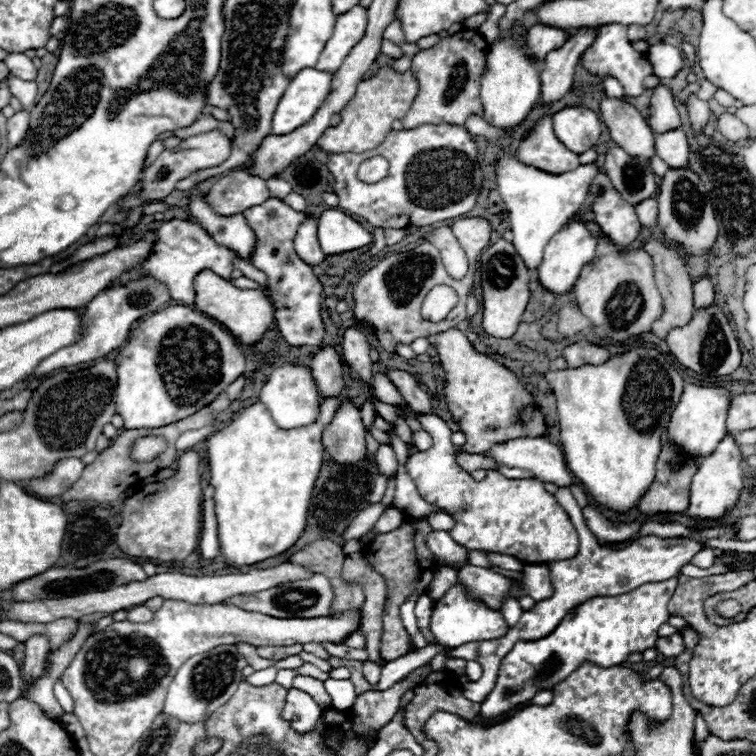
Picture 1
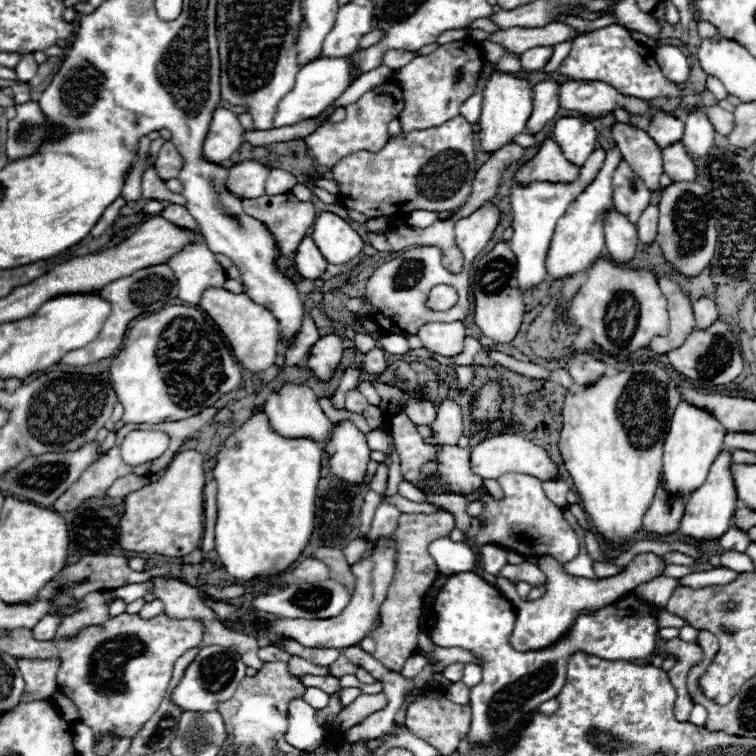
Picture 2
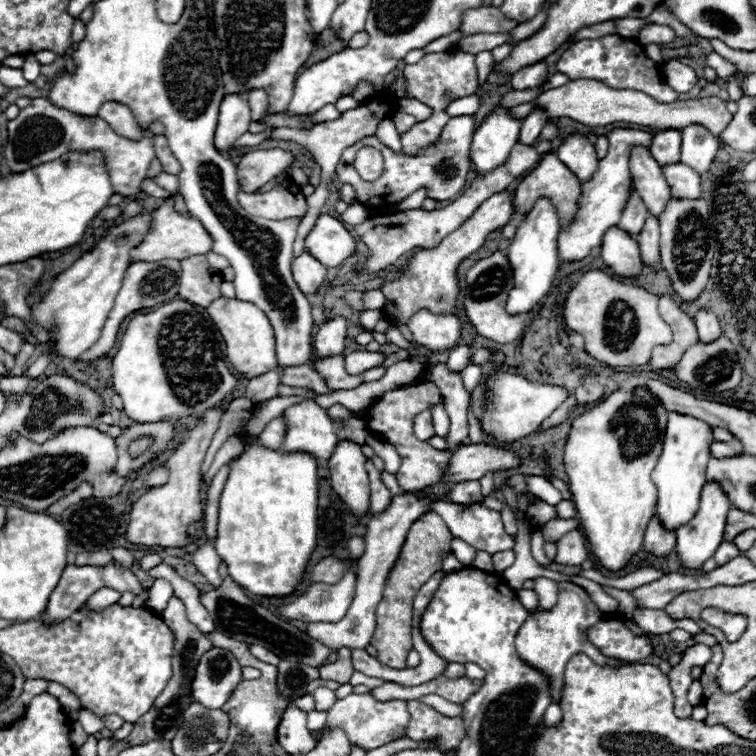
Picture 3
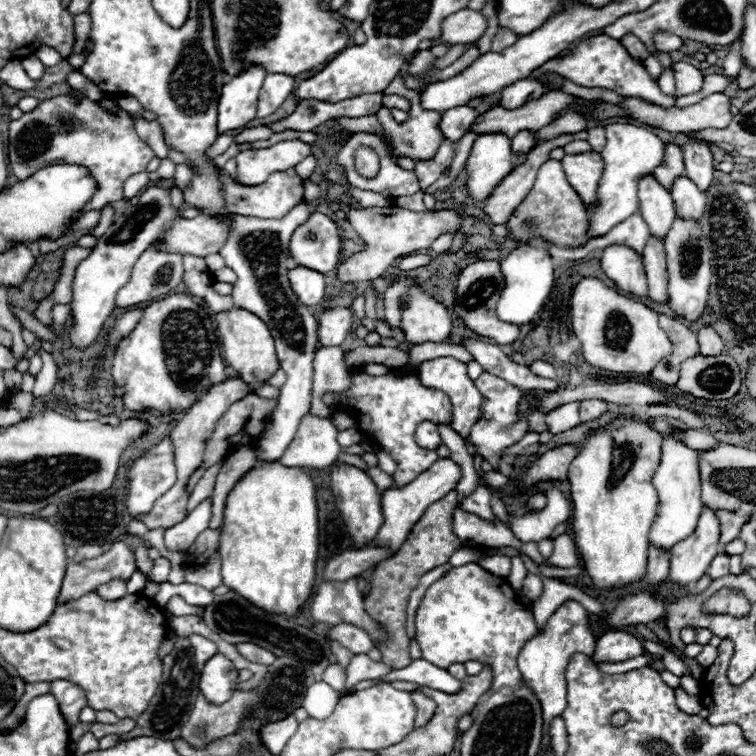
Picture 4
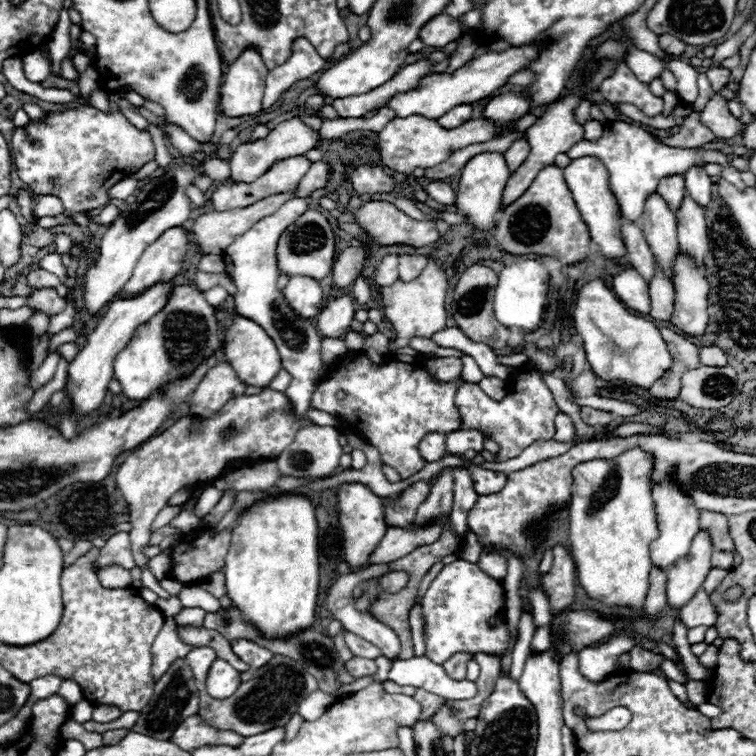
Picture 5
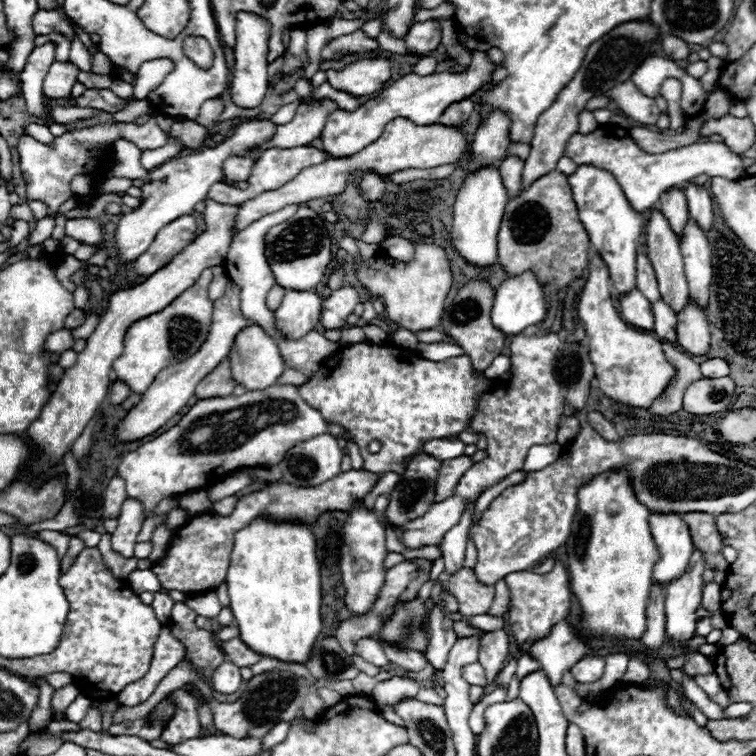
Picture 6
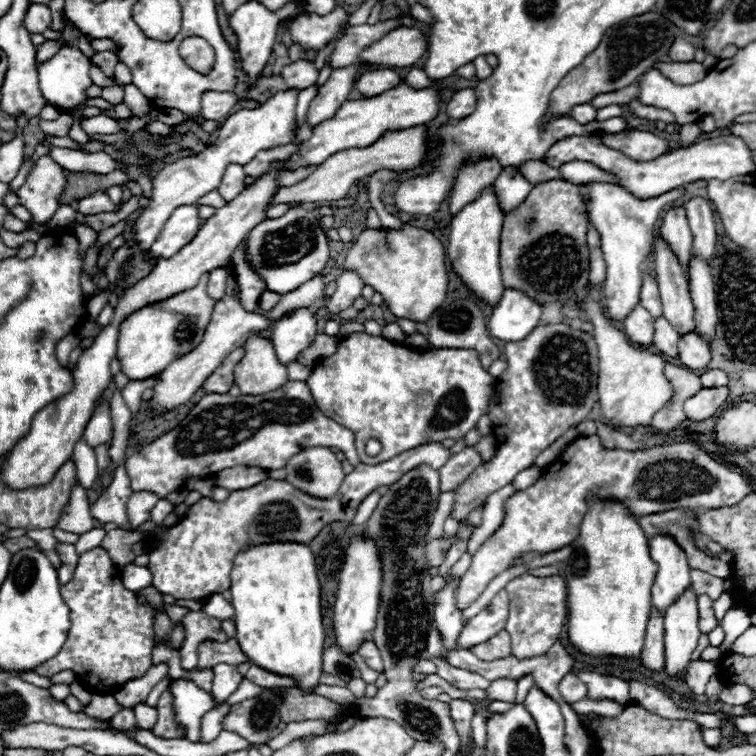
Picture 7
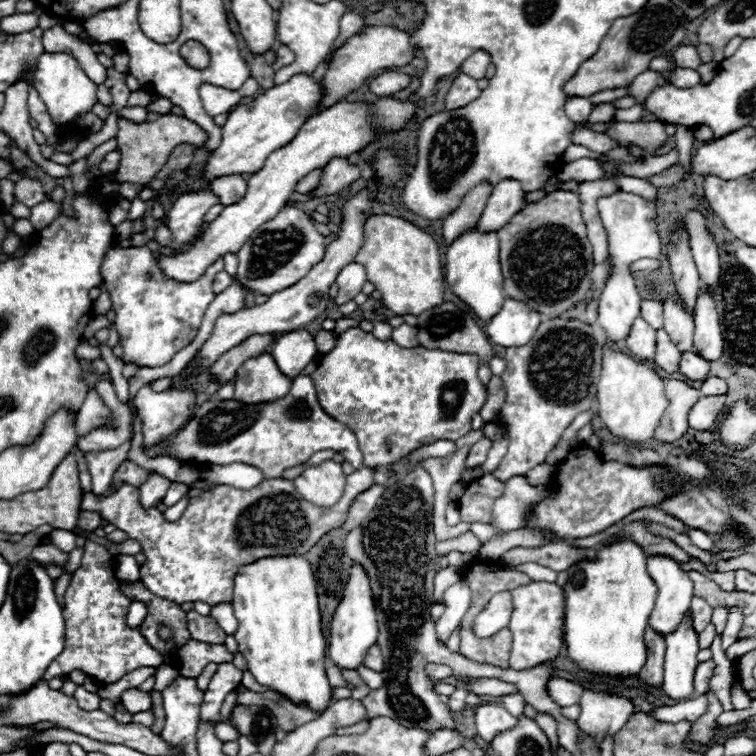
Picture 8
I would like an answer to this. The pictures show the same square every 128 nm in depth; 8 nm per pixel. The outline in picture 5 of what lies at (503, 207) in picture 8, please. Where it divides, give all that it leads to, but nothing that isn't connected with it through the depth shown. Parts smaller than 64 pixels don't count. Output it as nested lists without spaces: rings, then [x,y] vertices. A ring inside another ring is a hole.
[[[518,140],[518,142],[514,142],[514,146],[510,146],[506,150],[504,158],[506,158],[506,164],[508,164],[510,174],[514,174],[514,170],[528,158],[528,154],[530,154],[530,148],[528,148],[528,142],[526,140]]]

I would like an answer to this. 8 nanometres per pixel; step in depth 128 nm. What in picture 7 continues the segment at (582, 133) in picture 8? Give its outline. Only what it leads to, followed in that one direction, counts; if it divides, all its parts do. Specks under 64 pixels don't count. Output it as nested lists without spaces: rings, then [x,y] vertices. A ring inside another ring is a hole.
[[[632,130],[632,132],[618,132],[618,134],[604,134],[602,142],[614,150],[620,150],[622,154],[626,154],[632,160],[638,162],[646,162],[646,160],[654,160],[660,154],[664,154],[670,144],[668,140],[662,140],[650,132],[642,132],[642,130]],[[608,138],[620,138],[620,140],[608,140]]]

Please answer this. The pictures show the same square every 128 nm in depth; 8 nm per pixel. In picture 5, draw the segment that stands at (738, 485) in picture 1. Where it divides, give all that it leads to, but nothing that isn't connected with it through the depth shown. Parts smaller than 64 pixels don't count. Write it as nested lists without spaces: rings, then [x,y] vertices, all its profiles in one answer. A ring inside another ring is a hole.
[[[700,530],[690,546],[690,554],[678,560],[668,570],[666,592],[670,608],[684,608],[692,600],[692,596],[700,590],[702,582],[706,580],[712,568],[710,566],[712,552],[714,548],[710,546],[710,536]]]

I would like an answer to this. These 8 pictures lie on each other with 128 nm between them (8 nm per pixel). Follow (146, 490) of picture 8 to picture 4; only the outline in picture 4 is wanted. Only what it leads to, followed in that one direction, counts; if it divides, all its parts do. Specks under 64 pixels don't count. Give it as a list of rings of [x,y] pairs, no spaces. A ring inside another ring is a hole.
[[[118,540],[112,544],[108,552],[104,552],[98,558],[84,560],[80,564],[68,564],[64,582],[62,582],[62,594],[58,596],[58,604],[64,604],[72,598],[80,598],[86,592],[96,590],[96,586],[106,584],[114,578],[128,580],[136,572],[134,556],[130,548]],[[132,566],[132,570],[130,570]]]

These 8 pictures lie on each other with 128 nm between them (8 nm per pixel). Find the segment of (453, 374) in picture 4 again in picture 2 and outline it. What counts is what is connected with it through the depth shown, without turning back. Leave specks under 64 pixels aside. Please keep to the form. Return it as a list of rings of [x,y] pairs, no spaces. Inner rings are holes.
[[[450,398],[442,404],[436,422],[432,424],[432,430],[438,444],[448,444],[448,446],[458,444],[458,438],[464,432],[464,418],[462,418],[462,406],[458,404],[456,398]]]

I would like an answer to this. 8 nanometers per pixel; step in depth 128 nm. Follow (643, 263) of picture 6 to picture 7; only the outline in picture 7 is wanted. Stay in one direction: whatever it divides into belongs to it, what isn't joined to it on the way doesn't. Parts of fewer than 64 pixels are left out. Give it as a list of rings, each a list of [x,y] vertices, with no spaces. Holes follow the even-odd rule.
[[[644,274],[644,282],[642,282],[642,290],[640,290],[640,304],[652,314],[654,320],[662,316],[662,304],[660,304],[658,286],[656,286],[656,280],[650,278],[648,274]]]

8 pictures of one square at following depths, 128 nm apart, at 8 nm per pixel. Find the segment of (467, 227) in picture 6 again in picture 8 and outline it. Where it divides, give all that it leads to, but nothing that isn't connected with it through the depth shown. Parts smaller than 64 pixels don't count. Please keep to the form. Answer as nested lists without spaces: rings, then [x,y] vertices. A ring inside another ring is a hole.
[[[478,230],[466,232],[446,248],[446,282],[448,288],[484,322],[494,318],[502,308],[506,294],[502,290],[502,270],[498,260],[498,236],[480,234]]]

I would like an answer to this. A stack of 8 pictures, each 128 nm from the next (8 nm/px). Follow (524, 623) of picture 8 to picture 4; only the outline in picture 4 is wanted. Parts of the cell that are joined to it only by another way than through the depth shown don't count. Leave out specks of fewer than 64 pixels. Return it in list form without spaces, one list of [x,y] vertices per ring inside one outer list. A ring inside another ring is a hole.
[[[562,534],[553,539],[554,550],[550,564],[562,566],[562,568],[574,568],[580,564],[580,558],[576,554],[574,538],[570,534]]]

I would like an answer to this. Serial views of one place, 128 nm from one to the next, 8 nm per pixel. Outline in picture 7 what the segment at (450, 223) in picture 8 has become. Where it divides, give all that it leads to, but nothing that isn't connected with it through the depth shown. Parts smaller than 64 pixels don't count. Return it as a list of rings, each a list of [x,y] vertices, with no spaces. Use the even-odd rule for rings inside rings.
[[[486,158],[476,164],[464,166],[458,172],[458,178],[450,196],[450,214],[454,216],[458,214],[458,210],[462,210],[462,206],[474,202],[484,188],[494,184],[500,172],[502,172],[502,166],[498,164],[496,158],[490,158],[490,160]]]

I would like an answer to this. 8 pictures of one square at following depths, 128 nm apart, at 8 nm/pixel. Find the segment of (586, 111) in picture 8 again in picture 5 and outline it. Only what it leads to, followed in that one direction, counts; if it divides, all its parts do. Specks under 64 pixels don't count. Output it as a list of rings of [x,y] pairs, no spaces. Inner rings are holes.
[[[596,120],[586,122],[586,124],[584,124],[584,138],[596,140],[596,138],[602,134],[602,128],[604,128],[604,124],[600,124],[600,122],[596,122]]]

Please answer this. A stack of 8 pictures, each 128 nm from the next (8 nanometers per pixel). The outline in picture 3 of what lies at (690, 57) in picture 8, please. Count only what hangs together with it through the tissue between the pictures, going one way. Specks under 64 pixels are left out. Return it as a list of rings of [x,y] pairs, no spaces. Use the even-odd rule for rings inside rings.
[[[648,24],[642,28],[640,32],[640,44],[668,44],[676,38],[674,30],[670,26],[662,26],[662,24]]]

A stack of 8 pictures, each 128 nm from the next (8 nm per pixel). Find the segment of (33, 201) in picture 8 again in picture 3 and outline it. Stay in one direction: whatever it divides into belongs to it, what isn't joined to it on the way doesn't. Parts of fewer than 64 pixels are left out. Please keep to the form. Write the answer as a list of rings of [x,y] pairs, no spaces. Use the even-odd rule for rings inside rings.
[[[34,98],[28,108],[20,110],[18,118],[8,122],[8,144],[4,148],[4,158],[12,172],[24,172],[44,162],[52,162],[70,150],[100,150],[104,154],[104,164],[110,174],[112,190],[114,194],[122,196],[136,196],[140,192],[140,182],[146,178],[146,170],[156,158],[154,144],[150,138],[124,138],[116,134],[102,118],[68,112],[64,108],[54,106],[48,98]]]

